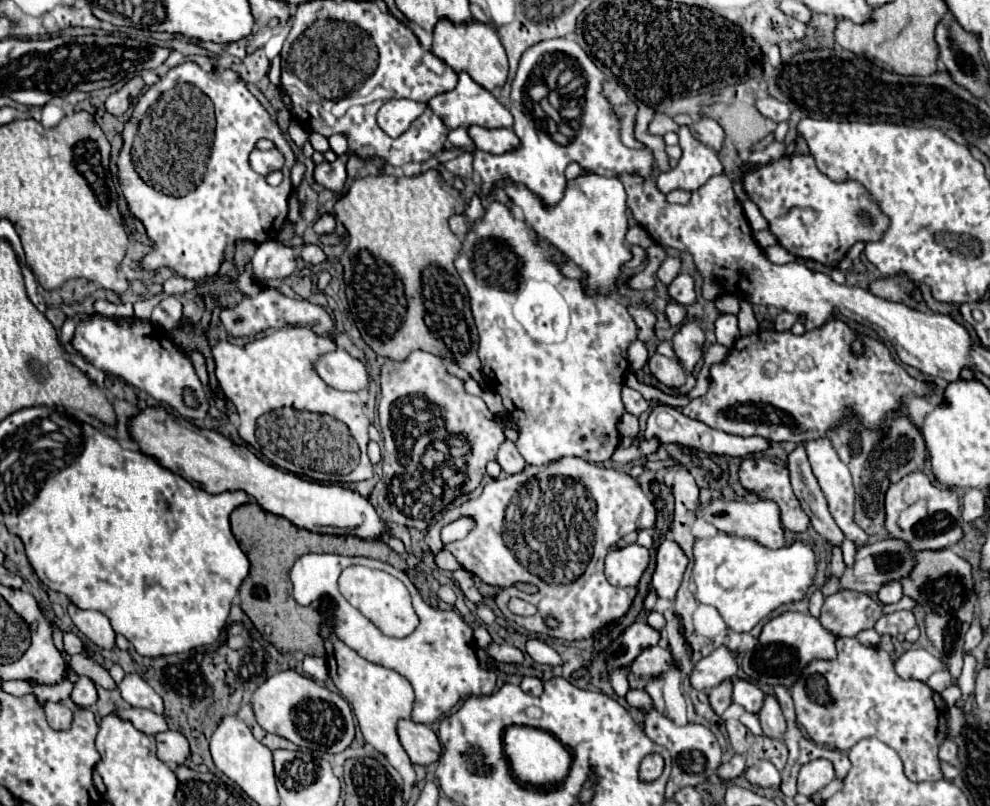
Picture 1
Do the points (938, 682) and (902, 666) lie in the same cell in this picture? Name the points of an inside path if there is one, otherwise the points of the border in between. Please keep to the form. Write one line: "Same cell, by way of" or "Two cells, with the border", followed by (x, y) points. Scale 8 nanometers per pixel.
Two cells, with the border (926, 683), (930, 676), (932, 676), (932, 674), (944, 672), (946, 670)

